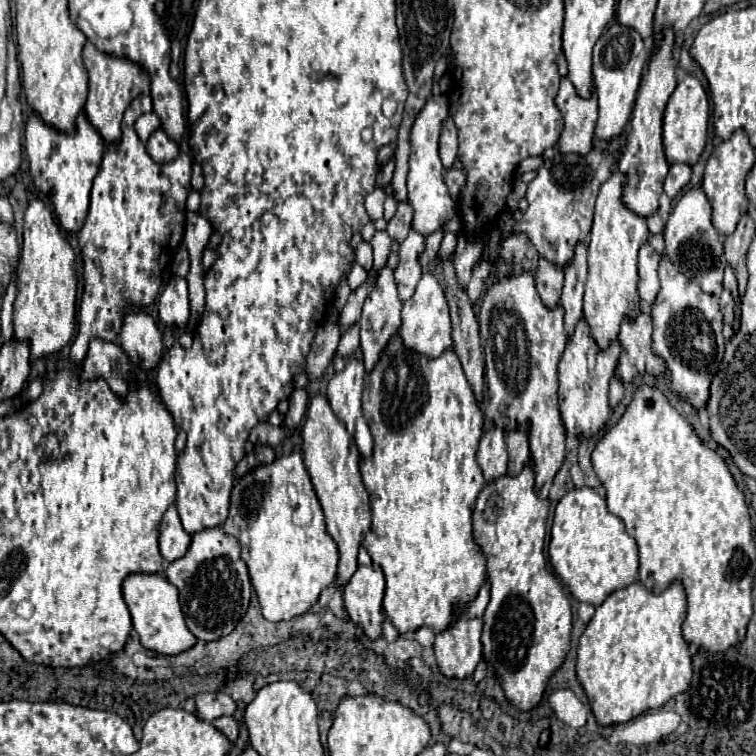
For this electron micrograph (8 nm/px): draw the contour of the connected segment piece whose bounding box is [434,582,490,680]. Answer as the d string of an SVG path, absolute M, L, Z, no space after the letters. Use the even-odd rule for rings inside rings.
M486 582L480 588L476 600L472 600L470 604L460 604L458 606L458 620L448 630L436 634L434 656L436 656L436 662L438 662L438 668L440 668L442 676L464 680L464 678L470 678L474 674L478 662L482 660L480 634L482 634L482 614L484 614L484 608L488 604L488 598L490 598L490 586Z

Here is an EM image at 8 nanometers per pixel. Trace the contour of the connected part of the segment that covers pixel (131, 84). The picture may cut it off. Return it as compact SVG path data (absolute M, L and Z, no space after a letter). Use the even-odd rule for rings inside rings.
M86 42L86 46L84 46L84 64L90 74L88 100L84 106L86 118L98 130L98 134L102 136L102 140L106 144L118 144L118 136L122 136L120 124L122 124L124 110L142 92L150 94L150 78L138 64L134 64L126 58L116 58L116 56L98 52L92 42Z

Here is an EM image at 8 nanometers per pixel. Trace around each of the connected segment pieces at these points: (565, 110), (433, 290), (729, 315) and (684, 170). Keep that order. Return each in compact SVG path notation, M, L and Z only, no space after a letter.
M568 76L560 80L560 90L556 96L556 106L564 116L564 132L560 136L560 152L576 152L588 154L592 148L594 124L598 118L598 100L594 88L590 88L590 96L578 96L578 90L570 82Z
M426 272L420 278L414 296L410 300L406 300L402 306L402 326L398 330L398 336L402 336L402 342L406 344L406 348L410 348L422 356L438 358L446 348L452 346L450 330L452 330L450 312L448 312L448 302L446 302L444 290L438 284L438 280Z
M724 290L724 292L722 292L722 296L720 296L720 310L722 310L722 314L724 314L724 324L730 324L730 326L734 324L734 320L736 320L734 306L736 306L734 298L730 296L730 292L728 292L728 290Z
M672 164L670 172L668 172L666 180L664 180L666 196L668 198L676 198L678 192L690 182L690 174L692 174L690 166L686 166L686 164Z

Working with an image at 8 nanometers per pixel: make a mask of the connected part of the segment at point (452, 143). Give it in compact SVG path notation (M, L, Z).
M448 116L442 122L442 132L440 132L440 158L442 158L442 164L446 168L452 168L456 156L458 156L458 136L456 136L454 120Z

